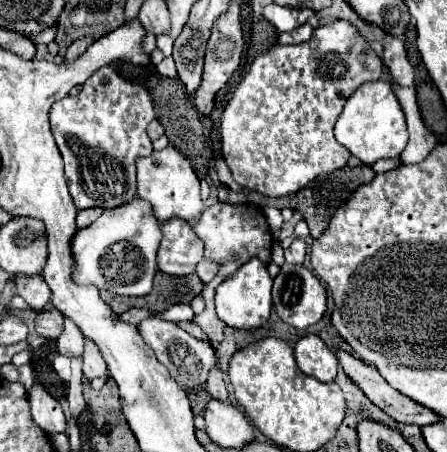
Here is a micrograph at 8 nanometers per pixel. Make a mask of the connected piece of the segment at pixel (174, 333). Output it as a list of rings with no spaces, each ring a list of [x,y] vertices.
[[[150,317],[150,319],[144,319],[140,325],[138,325],[138,331],[142,335],[142,339],[146,341],[148,347],[152,347],[152,351],[156,353],[158,361],[168,369],[170,377],[186,391],[194,391],[194,389],[200,389],[210,371],[214,369],[216,365],[216,357],[214,357],[214,349],[210,343],[202,341],[202,339],[196,339],[192,337],[190,333],[186,333],[184,329],[180,329],[176,323],[170,323],[170,321],[162,321],[162,319],[156,319],[156,317]]]

